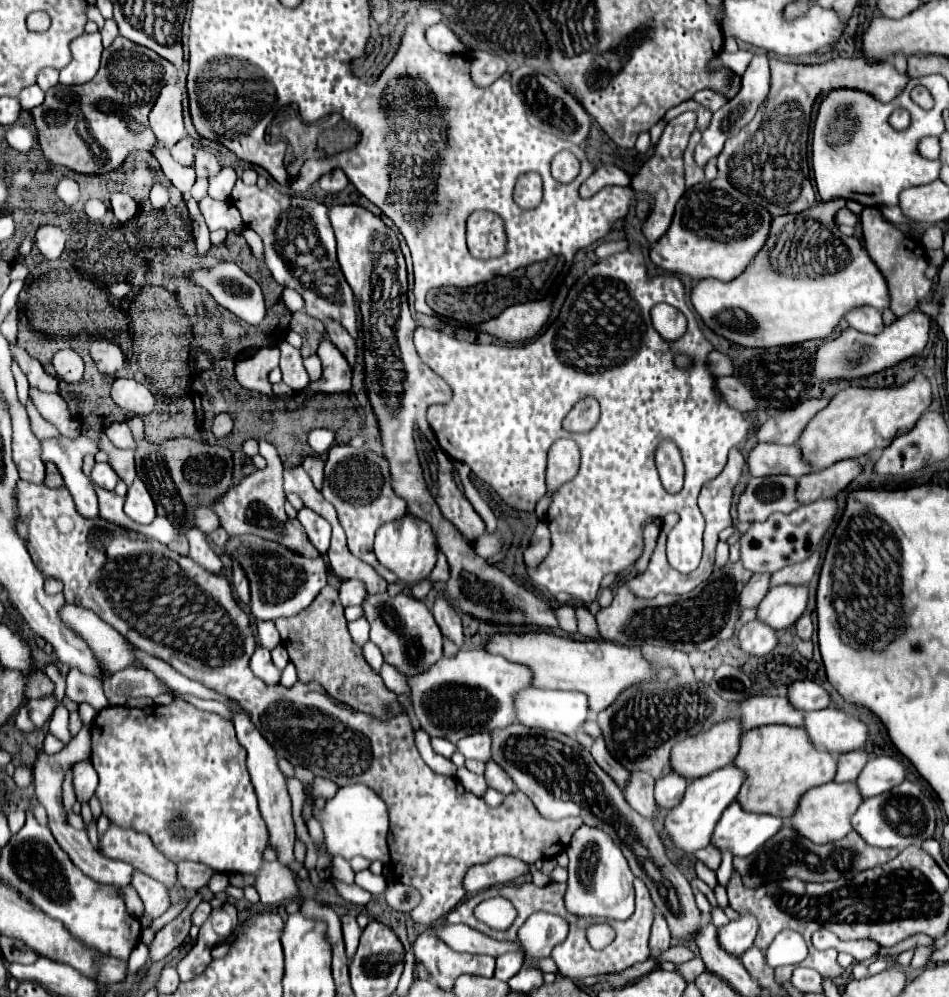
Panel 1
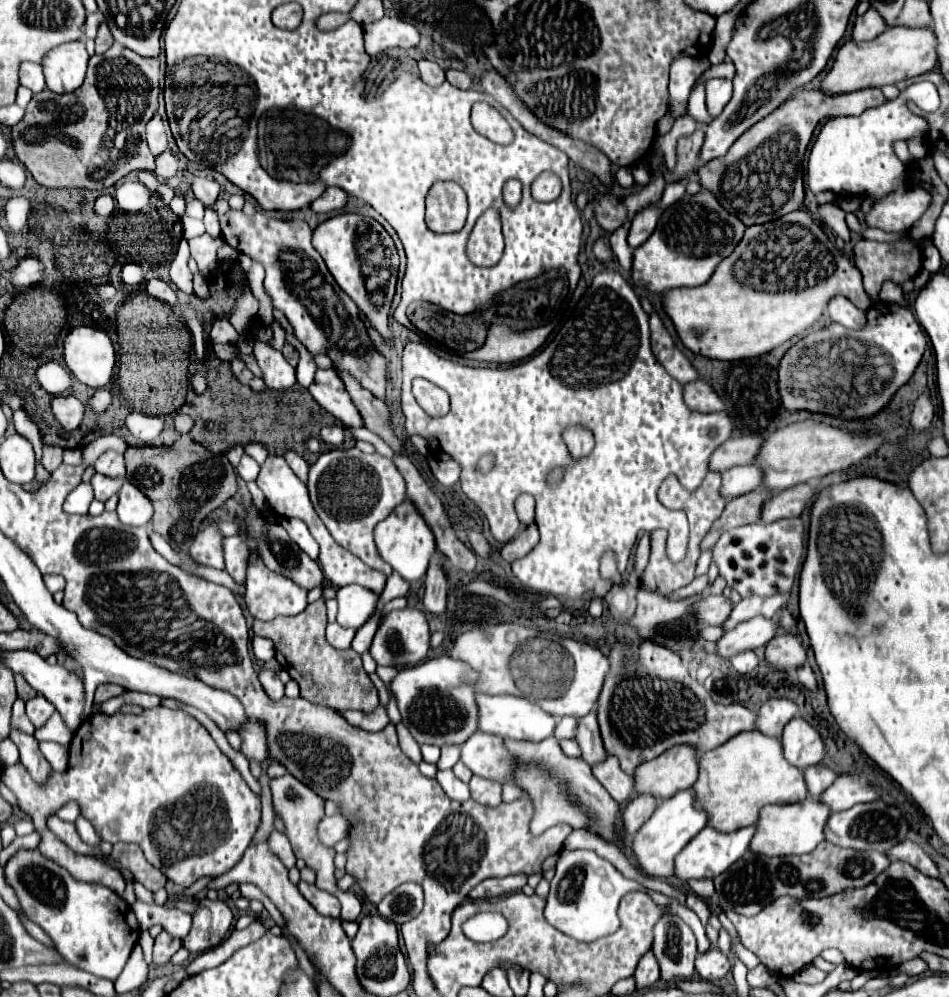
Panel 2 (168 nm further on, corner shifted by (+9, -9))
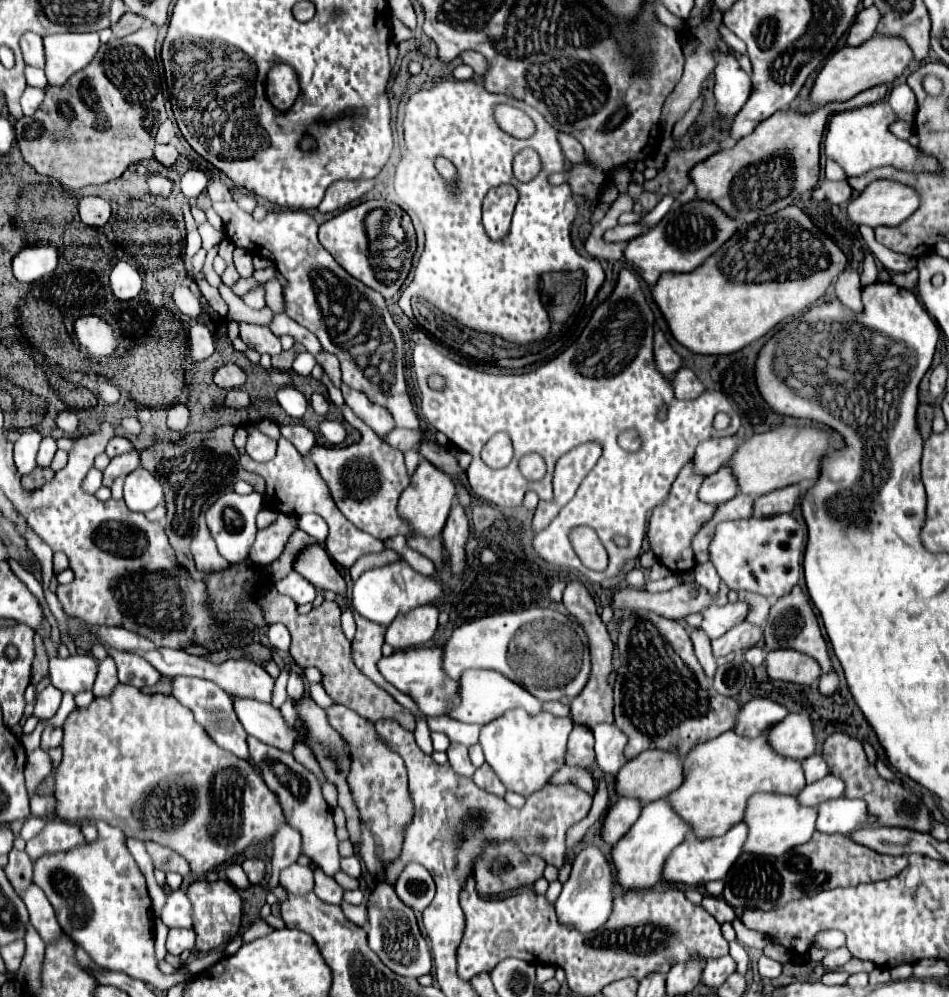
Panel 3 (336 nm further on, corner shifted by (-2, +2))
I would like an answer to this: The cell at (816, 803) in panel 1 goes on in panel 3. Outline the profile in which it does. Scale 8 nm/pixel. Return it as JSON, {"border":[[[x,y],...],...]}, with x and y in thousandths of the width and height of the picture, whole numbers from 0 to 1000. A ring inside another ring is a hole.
{"border":[[[797,795],[788,801],[784,813],[784,825],[788,827],[788,842],[784,846],[784,856],[797,858],[826,858],[830,852],[849,846],[860,834],[860,811],[845,809],[835,797]]]}

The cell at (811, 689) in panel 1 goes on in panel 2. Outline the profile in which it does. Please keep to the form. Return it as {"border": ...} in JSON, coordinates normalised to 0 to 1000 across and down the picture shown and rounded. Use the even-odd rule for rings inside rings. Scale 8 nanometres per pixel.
{"border":[[[834,700],[808,702],[800,712],[800,734],[821,740],[827,726],[840,716],[842,716],[842,710]]]}

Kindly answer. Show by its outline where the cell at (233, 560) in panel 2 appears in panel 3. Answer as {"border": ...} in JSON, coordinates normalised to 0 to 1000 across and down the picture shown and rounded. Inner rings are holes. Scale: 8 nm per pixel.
{"border":[[[295,515],[293,521],[282,531],[272,533],[270,543],[263,551],[266,565],[285,567],[287,563],[291,563],[310,533],[312,533],[312,519]]]}

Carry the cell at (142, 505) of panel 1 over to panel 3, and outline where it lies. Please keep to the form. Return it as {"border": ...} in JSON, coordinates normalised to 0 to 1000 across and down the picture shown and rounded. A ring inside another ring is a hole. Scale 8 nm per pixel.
{"border":[[[145,468],[143,472],[133,476],[131,503],[137,513],[154,515],[173,503],[173,494],[169,484],[160,476],[152,468]]]}

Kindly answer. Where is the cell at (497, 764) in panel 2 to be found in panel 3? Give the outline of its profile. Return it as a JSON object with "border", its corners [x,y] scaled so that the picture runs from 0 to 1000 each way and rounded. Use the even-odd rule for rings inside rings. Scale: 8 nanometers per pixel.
{"border":[[[533,713],[527,721],[508,729],[506,745],[510,749],[512,765],[521,771],[525,781],[533,791],[558,799],[569,793],[580,779],[594,767],[596,743],[605,725],[601,719],[584,719],[582,715],[571,713],[569,717],[556,717],[554,713]]]}

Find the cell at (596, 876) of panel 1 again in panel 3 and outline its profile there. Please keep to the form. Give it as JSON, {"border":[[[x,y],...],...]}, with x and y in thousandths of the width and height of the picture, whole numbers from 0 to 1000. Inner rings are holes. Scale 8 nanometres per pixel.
{"border":[[[630,850],[613,852],[609,856],[609,860],[605,862],[605,866],[603,866],[601,882],[592,888],[592,896],[586,904],[588,906],[586,920],[590,922],[590,926],[607,930],[613,936],[628,934],[643,920],[645,904],[647,904],[647,900],[645,900],[647,890],[649,890],[649,884],[647,884],[641,860]]]}

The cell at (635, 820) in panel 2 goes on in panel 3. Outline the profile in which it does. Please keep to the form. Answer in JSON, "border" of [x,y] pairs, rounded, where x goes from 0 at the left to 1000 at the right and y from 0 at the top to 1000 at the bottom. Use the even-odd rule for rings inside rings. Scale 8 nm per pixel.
{"border":[[[653,799],[641,813],[636,819],[636,825],[632,829],[632,840],[641,846],[641,848],[649,848],[653,840],[658,840],[658,836],[670,825],[672,817],[677,813],[677,807],[670,801],[660,801]]]}

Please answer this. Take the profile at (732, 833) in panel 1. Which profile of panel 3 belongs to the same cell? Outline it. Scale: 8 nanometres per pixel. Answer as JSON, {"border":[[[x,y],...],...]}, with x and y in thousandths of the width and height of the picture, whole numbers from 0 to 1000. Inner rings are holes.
{"border":[[[780,823],[776,825],[776,829],[769,829],[769,834],[759,840],[748,840],[740,844],[729,840],[721,842],[721,846],[717,846],[717,850],[712,850],[708,858],[704,858],[704,866],[700,866],[700,874],[698,874],[698,884],[708,888],[721,888],[721,890],[740,890],[746,884],[763,882],[771,866],[782,856],[782,848],[786,840],[788,840],[788,829]]]}

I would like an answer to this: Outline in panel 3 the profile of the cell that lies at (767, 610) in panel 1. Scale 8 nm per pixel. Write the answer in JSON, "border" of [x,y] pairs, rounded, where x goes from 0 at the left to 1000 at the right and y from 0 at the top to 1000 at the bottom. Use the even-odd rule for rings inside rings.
{"border":[[[782,623],[780,627],[771,629],[767,635],[763,635],[763,639],[757,639],[750,643],[750,657],[757,659],[765,659],[767,655],[773,653],[786,653],[790,649],[795,649],[803,639],[803,631]]]}

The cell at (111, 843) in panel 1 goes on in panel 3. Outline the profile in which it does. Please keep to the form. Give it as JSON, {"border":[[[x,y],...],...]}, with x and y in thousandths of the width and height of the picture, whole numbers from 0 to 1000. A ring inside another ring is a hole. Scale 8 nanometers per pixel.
{"border":[[[160,844],[154,846],[154,852],[156,852],[158,860],[162,862],[162,870],[164,870],[164,872],[169,872],[169,874],[173,874],[173,876],[190,876],[192,879],[200,876],[198,865],[194,860],[190,860],[188,856],[177,854],[175,850],[171,850],[171,848],[166,848],[166,846],[160,846]]]}

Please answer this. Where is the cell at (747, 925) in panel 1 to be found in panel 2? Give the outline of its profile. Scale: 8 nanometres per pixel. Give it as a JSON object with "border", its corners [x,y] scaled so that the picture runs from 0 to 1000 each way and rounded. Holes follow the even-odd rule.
{"border":[[[751,949],[743,957],[734,959],[732,973],[739,977],[741,983],[760,983],[770,973],[770,963],[762,959],[756,949]]]}

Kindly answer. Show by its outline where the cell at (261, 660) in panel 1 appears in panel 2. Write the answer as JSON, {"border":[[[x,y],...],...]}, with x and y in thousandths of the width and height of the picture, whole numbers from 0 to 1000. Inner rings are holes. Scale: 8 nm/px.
{"border":[[[283,670],[273,672],[273,684],[277,686],[277,692],[286,702],[296,702],[298,700],[298,684],[292,680],[292,676]]]}

